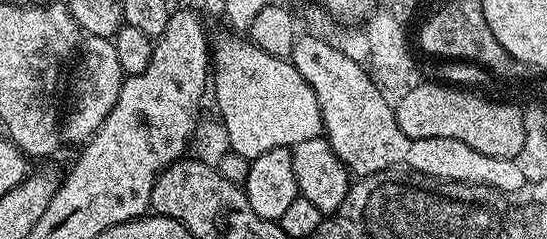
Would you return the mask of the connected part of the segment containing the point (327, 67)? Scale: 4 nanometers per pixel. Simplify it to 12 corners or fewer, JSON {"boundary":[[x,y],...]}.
{"boundary":[[302,33],[291,61],[350,175],[526,189],[518,159],[403,133],[366,67]]}

